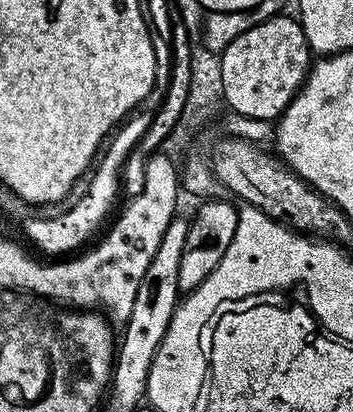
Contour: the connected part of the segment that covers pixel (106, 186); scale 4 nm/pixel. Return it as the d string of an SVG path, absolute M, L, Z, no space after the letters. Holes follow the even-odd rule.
M138 116L132 117L128 123L129 128L124 127L116 131L108 141L95 171L87 192L67 211L55 218L43 218L31 216L25 219L21 226L31 243L35 244L41 251L47 254L61 256L72 253L84 247L93 237L93 232L98 228L103 218L111 208L111 204L119 188L119 168L127 158L133 140L140 138L147 124ZM127 128L127 129L126 129ZM91 237L91 238L90 238Z

